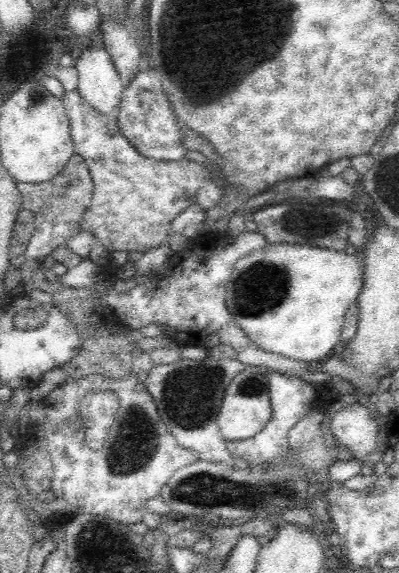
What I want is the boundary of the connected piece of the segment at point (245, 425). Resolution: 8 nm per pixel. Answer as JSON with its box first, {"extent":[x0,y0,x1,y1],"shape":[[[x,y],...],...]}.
{"extent":[218,368,272,441],"shape":[[[251,368],[239,372],[225,392],[219,410],[218,425],[222,437],[228,441],[245,440],[255,436],[269,422],[272,414],[267,368]]]}

